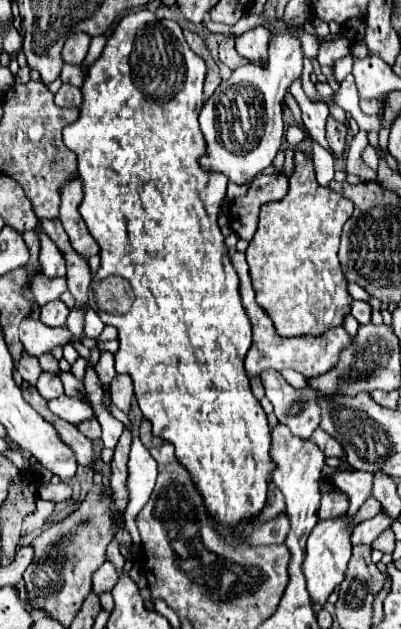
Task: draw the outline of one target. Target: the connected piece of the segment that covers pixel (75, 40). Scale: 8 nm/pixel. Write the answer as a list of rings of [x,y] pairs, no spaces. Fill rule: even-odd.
[[[74,33],[66,45],[64,45],[64,51],[62,51],[62,59],[64,63],[70,63],[70,65],[80,65],[88,53],[88,45],[90,45],[90,35],[86,33]]]

